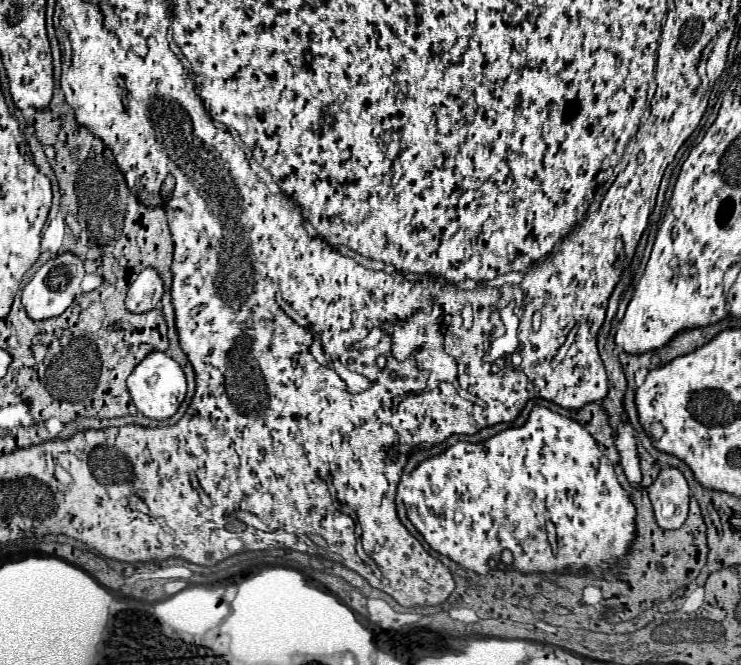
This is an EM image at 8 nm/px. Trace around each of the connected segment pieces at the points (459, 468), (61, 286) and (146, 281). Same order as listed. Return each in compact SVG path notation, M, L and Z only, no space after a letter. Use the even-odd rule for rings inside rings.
M536 406L530 412L528 422L522 428L508 428L496 436L492 436L490 440L482 442L482 444L470 444L470 442L458 442L452 448L448 448L446 452L424 460L410 476L408 486L406 486L406 498L404 498L406 510L408 510L408 518L410 522L418 528L418 532L424 536L424 540L430 544L432 550L436 550L442 556L448 556L450 560L458 562L460 566L476 572L476 574L486 574L490 570L488 560L490 558L500 558L502 550L510 550L514 556L512 568L528 574L528 572L556 572L556 570L564 570L564 568L586 568L592 572L604 572L608 568L612 568L616 564L616 560L620 556L624 556L634 540L634 532L636 532L636 524L634 524L634 516L636 516L636 508L630 502L630 494L618 484L616 480L616 472L614 468L608 464L606 456L598 450L596 440L574 420L564 418L544 406ZM546 520L550 520L556 526L556 542L558 542L558 552L552 552L552 546L546 538Z
M66 252L50 258L22 290L22 306L26 308L26 314L32 320L46 320L60 316L72 304L74 296L80 292L82 278L84 278L84 266L78 256Z
M146 268L138 274L138 278L132 282L128 296L126 296L126 308L134 314L142 314L148 310L154 310L162 298L162 280L154 268Z

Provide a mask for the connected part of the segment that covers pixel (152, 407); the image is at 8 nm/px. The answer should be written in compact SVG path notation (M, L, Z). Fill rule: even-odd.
M150 352L132 370L126 384L128 384L128 392L130 392L132 402L138 408L138 412L142 412L144 416L154 418L154 420L166 420L166 418L174 416L186 394L184 372L182 372L180 364L176 364L172 360L172 356L168 356L168 352Z

